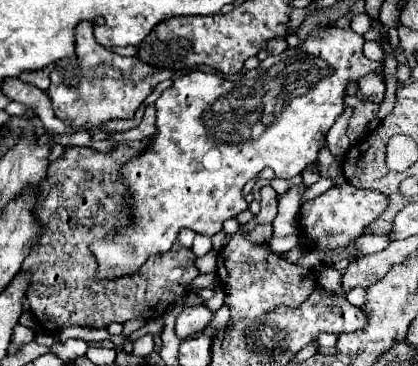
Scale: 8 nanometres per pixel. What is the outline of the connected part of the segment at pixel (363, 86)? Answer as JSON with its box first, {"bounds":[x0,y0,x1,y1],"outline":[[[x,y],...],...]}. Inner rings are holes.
{"bounds":[358,76,384,104],"outline":[[[364,76],[360,82],[358,82],[358,90],[360,94],[374,102],[374,104],[380,104],[384,100],[384,80],[380,76]]]}

